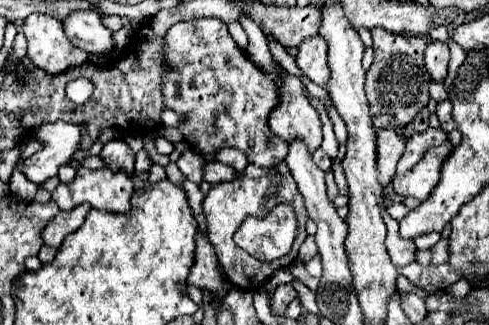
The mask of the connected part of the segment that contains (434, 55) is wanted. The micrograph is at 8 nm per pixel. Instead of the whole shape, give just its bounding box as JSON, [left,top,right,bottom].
[425,41,449,83]

